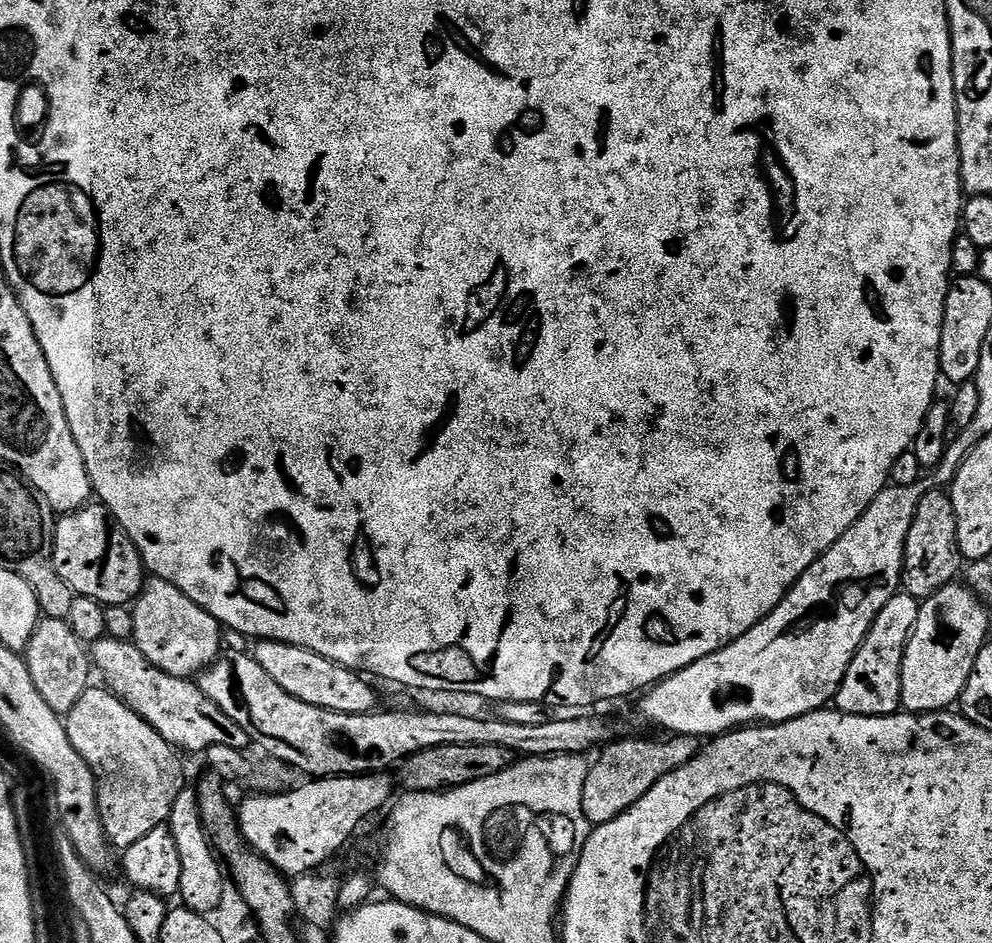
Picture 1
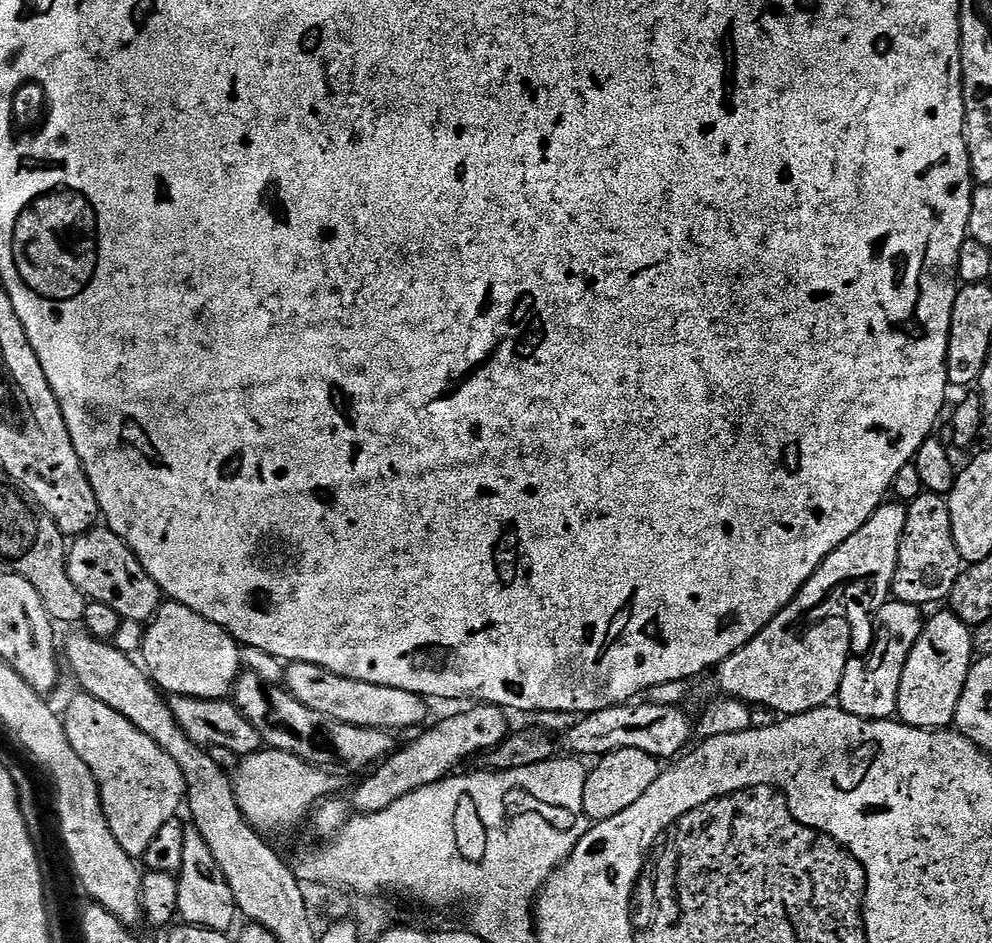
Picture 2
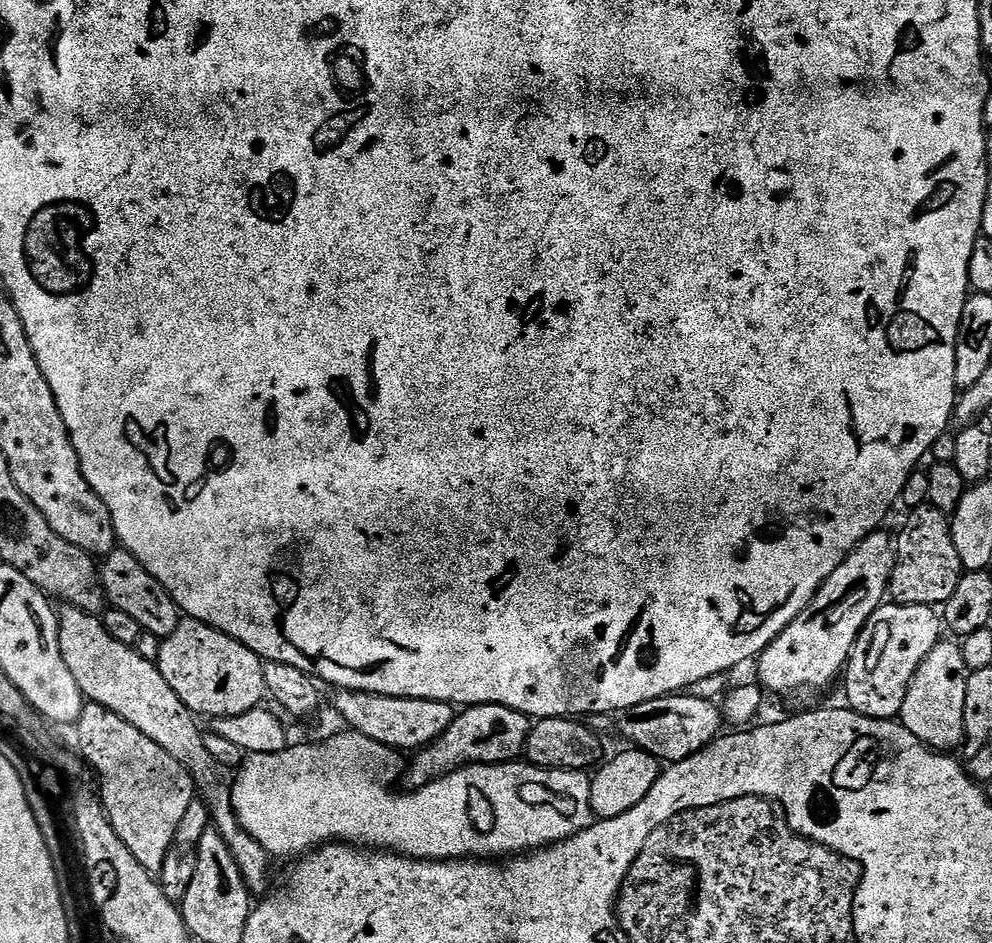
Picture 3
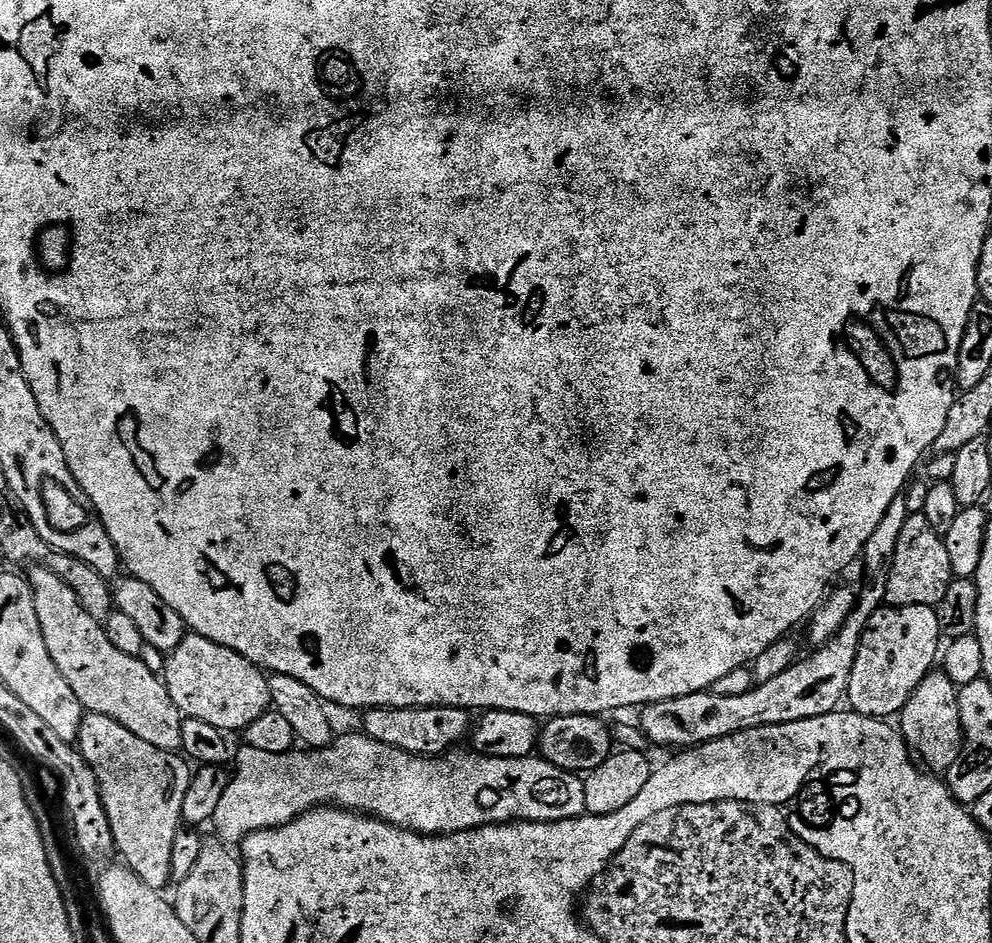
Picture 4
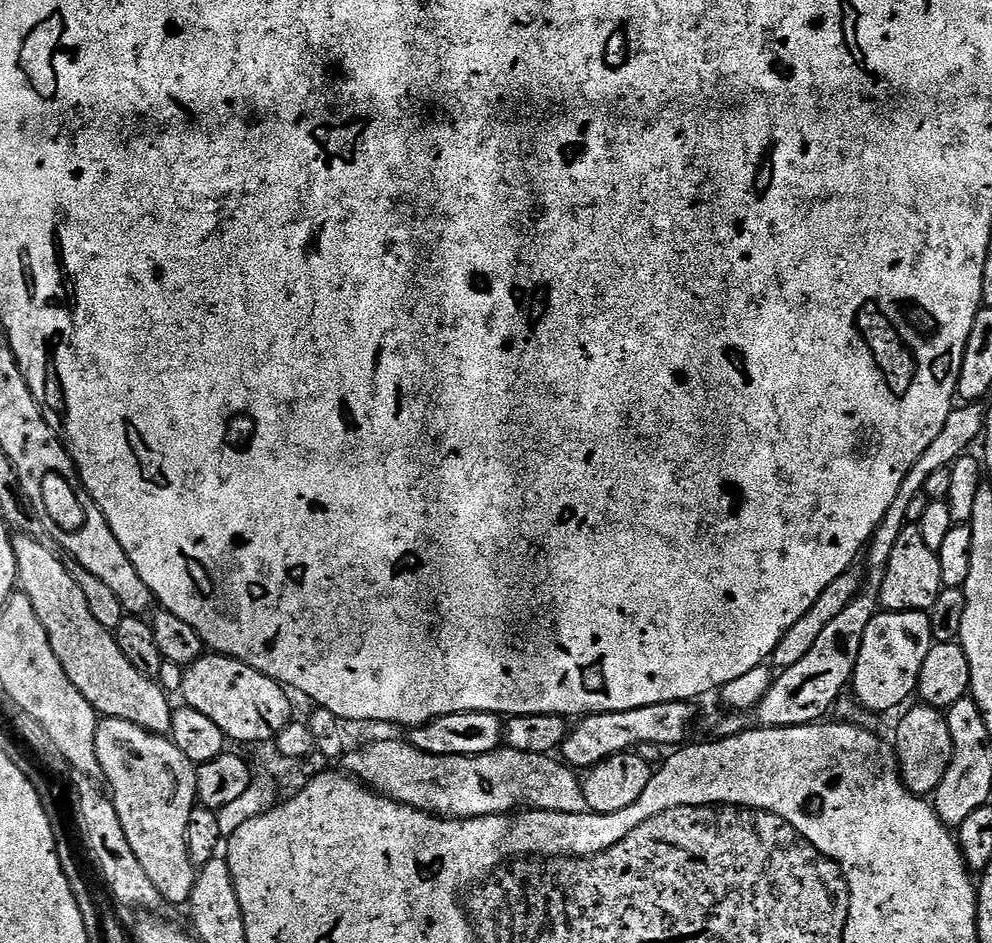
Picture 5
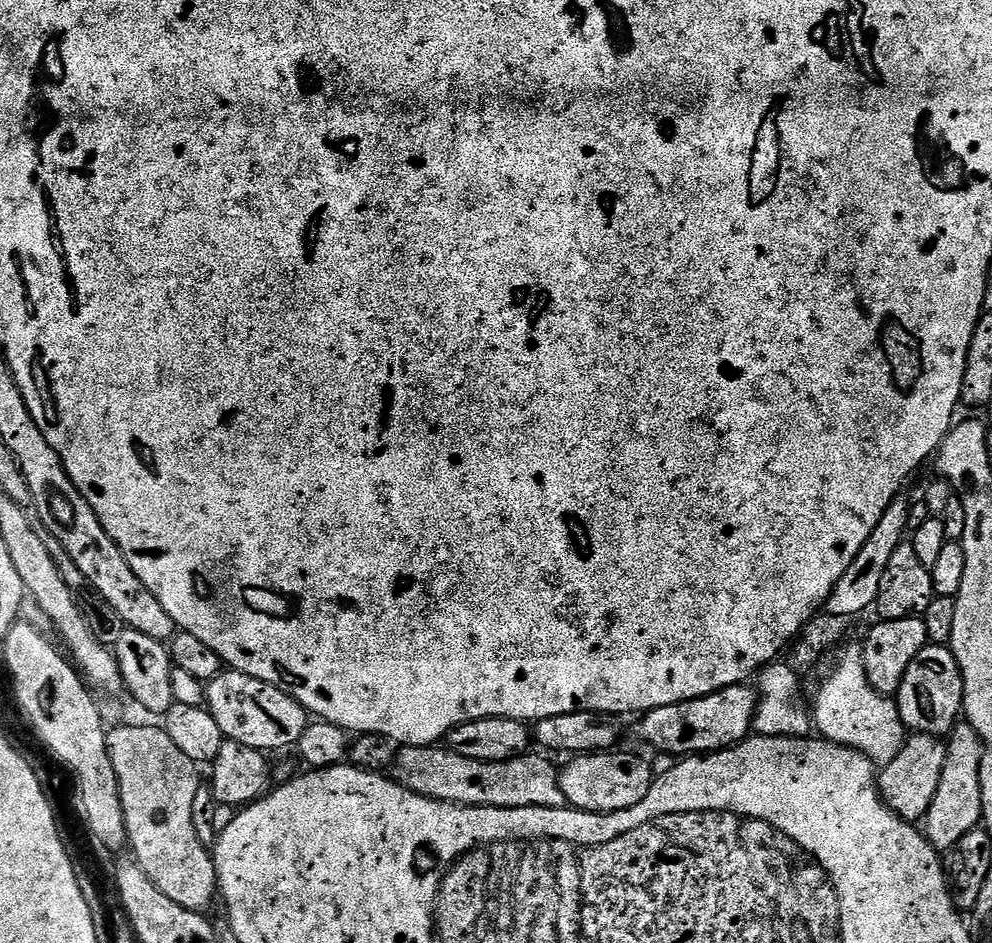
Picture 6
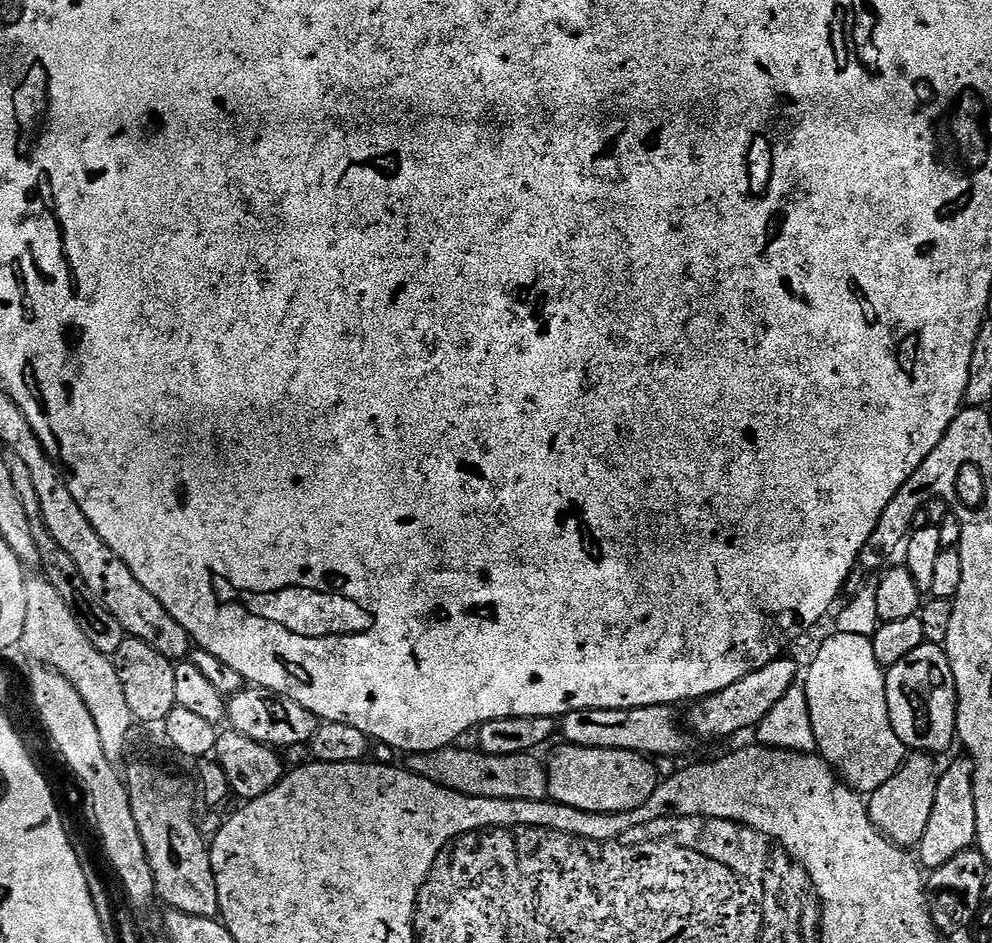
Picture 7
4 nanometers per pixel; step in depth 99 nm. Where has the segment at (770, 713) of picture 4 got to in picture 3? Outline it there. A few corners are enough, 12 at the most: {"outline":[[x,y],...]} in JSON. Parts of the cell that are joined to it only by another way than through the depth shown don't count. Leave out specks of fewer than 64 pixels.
{"outline":[[673,694],[619,717],[633,749],[676,764],[721,735],[711,700]]}

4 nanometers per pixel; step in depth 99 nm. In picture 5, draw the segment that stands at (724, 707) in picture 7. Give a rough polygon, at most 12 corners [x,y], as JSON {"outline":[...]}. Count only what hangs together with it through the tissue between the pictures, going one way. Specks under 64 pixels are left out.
{"outline":[[675,700],[571,725],[563,763],[587,770],[639,744],[683,745],[696,716]]}

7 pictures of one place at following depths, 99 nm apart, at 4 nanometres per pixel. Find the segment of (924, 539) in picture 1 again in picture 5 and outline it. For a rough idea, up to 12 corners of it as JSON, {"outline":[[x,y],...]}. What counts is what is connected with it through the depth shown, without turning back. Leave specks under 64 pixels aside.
{"outline":[[919,523],[890,553],[880,608],[928,612],[944,587]]}

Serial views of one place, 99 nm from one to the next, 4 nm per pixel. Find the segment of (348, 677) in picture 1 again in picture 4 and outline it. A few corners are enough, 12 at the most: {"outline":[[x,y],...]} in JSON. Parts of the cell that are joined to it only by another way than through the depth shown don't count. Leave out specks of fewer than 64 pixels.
{"outline":[[370,708],[363,735],[415,756],[467,737],[466,708]]}

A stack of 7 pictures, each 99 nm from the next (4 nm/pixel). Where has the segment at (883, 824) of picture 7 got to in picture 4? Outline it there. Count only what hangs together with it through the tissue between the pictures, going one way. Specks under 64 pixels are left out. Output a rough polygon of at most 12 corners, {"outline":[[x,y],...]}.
{"outline":[[929,672],[898,713],[898,731],[929,773],[964,745],[958,688]]}

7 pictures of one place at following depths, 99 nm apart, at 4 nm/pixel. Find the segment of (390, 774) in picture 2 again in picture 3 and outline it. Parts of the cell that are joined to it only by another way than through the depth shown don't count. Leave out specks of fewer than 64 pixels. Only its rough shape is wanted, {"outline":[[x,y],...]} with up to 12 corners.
{"outline":[[474,704],[419,749],[404,772],[415,790],[469,764],[510,764],[533,721]]}

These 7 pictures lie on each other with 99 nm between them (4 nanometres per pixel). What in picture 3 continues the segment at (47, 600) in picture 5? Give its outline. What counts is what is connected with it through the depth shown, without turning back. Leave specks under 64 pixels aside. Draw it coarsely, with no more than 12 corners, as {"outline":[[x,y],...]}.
{"outline":[[58,612],[85,701],[130,722],[192,775],[249,893],[268,888],[197,717],[151,659],[93,613]]}

